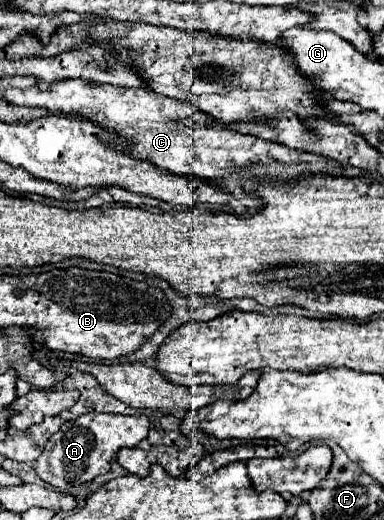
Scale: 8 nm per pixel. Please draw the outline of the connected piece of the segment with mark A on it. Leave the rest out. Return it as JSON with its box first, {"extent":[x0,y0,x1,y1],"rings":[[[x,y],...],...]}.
{"extent":[35,412,147,490],"rings":[[[87,412],[77,420],[65,422],[45,444],[43,454],[35,462],[35,474],[47,484],[67,490],[71,486],[85,484],[101,474],[109,472],[111,458],[125,446],[137,446],[147,438],[147,416],[123,416],[123,414],[97,414]]]}

